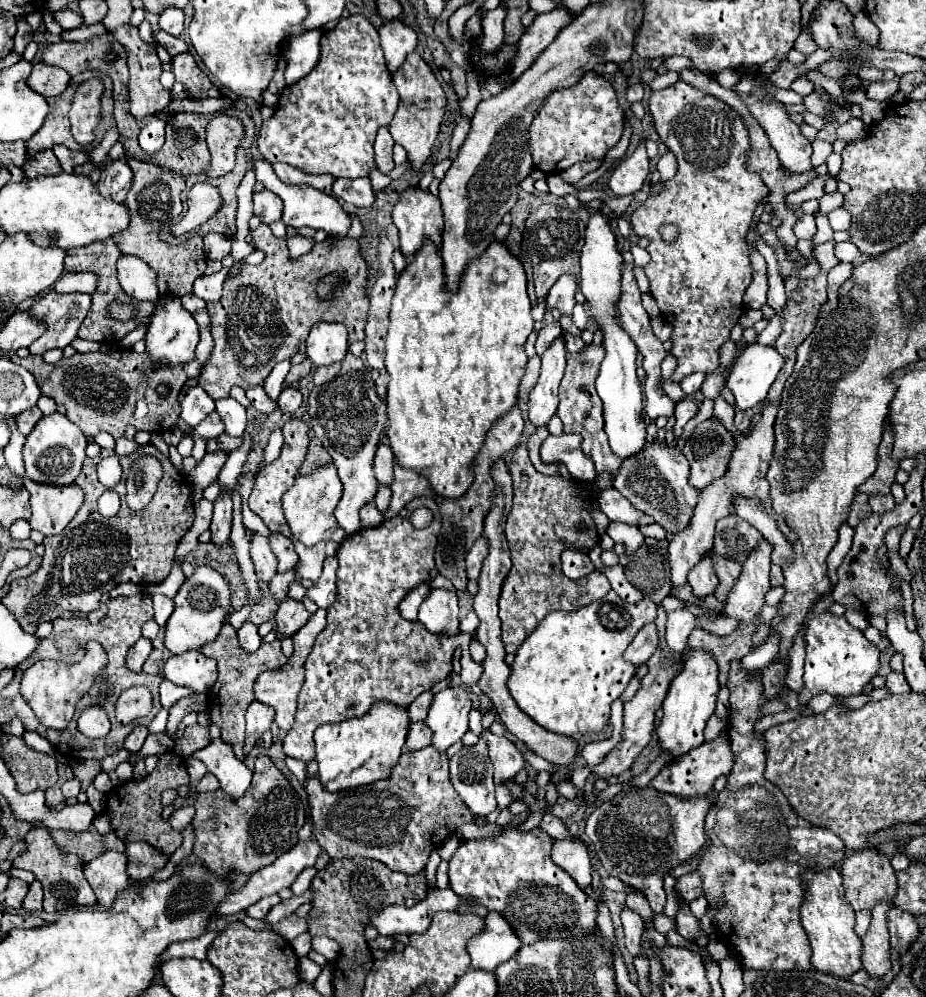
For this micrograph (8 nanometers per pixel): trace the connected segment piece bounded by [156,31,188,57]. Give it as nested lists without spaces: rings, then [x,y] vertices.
[[[162,31],[156,33],[156,41],[158,41],[172,57],[178,55],[178,53],[182,53],[182,51],[188,51],[186,43],[184,43],[180,37],[170,37],[168,33],[162,33]]]

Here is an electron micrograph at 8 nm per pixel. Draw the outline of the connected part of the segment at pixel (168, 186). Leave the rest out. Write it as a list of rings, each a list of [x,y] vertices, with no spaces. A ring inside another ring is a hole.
[[[128,159],[128,167],[132,169],[134,179],[124,203],[130,209],[132,221],[126,231],[114,235],[114,241],[122,253],[140,257],[142,261],[146,261],[150,267],[156,269],[160,295],[164,297],[190,295],[194,281],[206,273],[206,253],[200,245],[170,245],[160,241],[158,239],[160,225],[156,223],[156,199],[170,199],[170,212],[182,212],[182,203],[175,202],[176,200],[181,202],[180,193],[184,191],[186,177],[182,177],[182,173],[172,171],[168,167],[158,167],[138,159]],[[168,191],[170,191],[170,197],[166,197]]]

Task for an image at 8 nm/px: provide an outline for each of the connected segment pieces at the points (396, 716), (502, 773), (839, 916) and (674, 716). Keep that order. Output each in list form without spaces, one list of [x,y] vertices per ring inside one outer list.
[[[382,701],[374,705],[374,709],[366,713],[366,717],[318,727],[314,731],[314,741],[316,761],[320,767],[318,777],[322,787],[326,791],[338,793],[344,789],[354,789],[390,777],[394,763],[398,763],[398,757],[402,755],[408,723],[410,719],[406,715],[406,709],[398,709],[396,705]]]
[[[490,731],[484,733],[490,749],[490,759],[494,763],[494,783],[496,785],[506,785],[510,789],[510,795],[514,799],[522,801],[524,787],[514,783],[514,777],[518,775],[520,769],[524,769],[524,757],[518,751],[518,747],[506,739],[506,737],[496,737]]]
[[[832,867],[832,869],[824,869],[822,873],[806,871],[802,879],[806,883],[808,895],[800,909],[800,919],[812,949],[810,963],[814,969],[822,973],[828,973],[840,979],[850,979],[856,971],[862,969],[862,939],[854,931],[854,925],[856,925],[854,909],[844,897],[842,877]]]
[[[694,649],[694,651],[686,653],[676,677],[670,683],[668,695],[662,705],[664,717],[662,717],[660,727],[656,729],[662,751],[668,751],[676,759],[704,743],[704,727],[716,709],[718,689],[720,689],[718,665],[716,665],[714,655],[704,649]]]

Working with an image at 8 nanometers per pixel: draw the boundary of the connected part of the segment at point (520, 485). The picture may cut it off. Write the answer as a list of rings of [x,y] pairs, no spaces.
[[[518,445],[510,459],[508,469],[514,481],[514,505],[506,519],[506,539],[512,553],[512,569],[502,583],[498,607],[506,653],[516,653],[522,641],[550,611],[580,609],[604,597],[610,591],[610,583],[602,573],[590,573],[586,579],[572,581],[560,569],[562,551],[574,547],[592,549],[598,541],[596,525],[582,507],[588,501],[588,483],[578,485],[564,477],[538,473],[528,459],[526,445]]]

